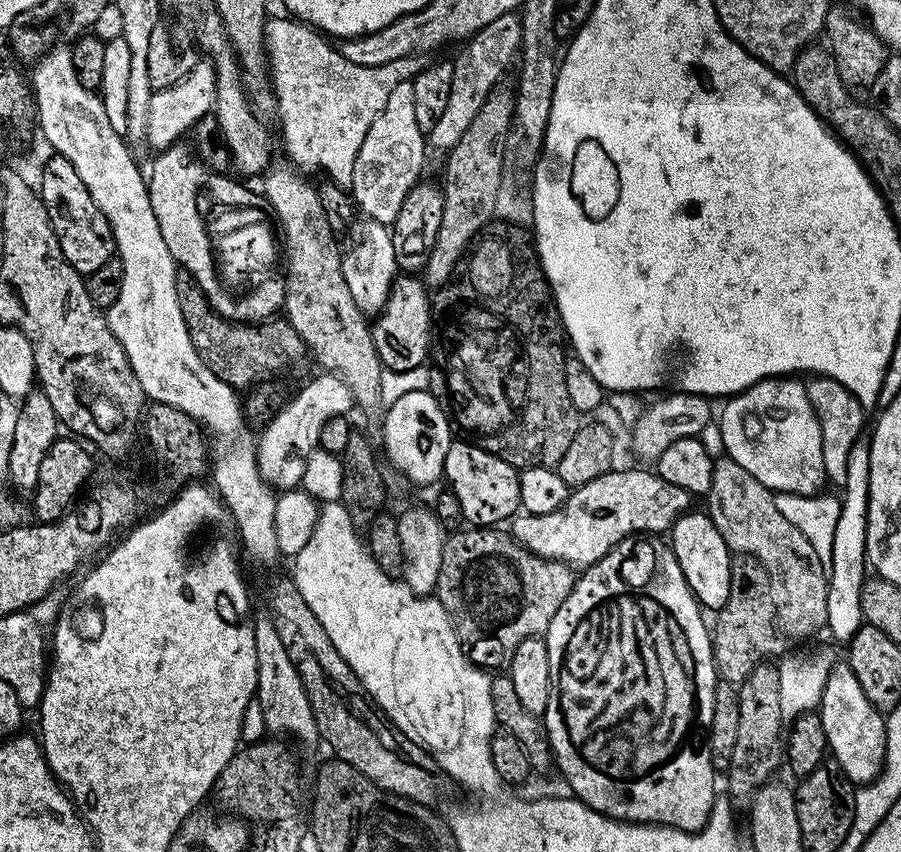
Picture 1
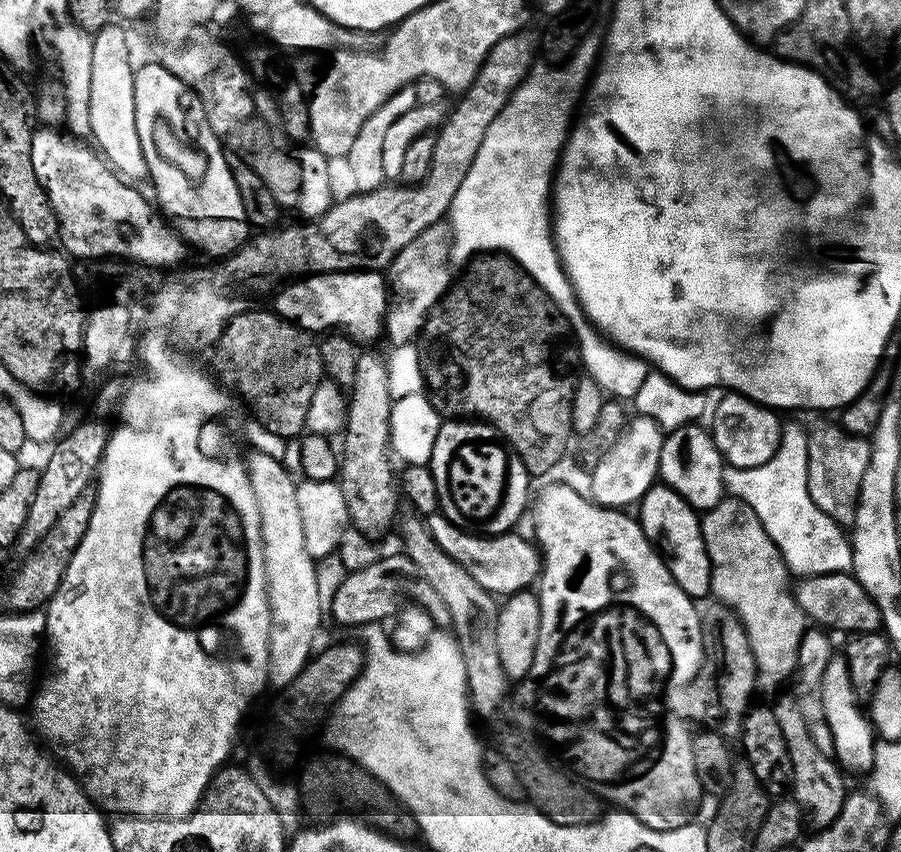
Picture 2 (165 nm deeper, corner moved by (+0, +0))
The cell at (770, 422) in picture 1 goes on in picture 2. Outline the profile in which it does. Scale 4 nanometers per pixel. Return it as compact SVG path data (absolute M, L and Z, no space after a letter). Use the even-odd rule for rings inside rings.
M728 392L724 396L713 407L710 431L725 463L738 469L754 469L768 463L780 444L782 422L777 418L779 415L739 393Z

